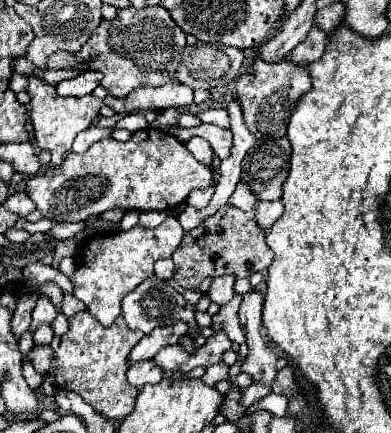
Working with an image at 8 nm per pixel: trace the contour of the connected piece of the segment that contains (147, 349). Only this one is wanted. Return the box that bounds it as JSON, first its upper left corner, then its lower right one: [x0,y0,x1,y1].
[129,322,189,364]

